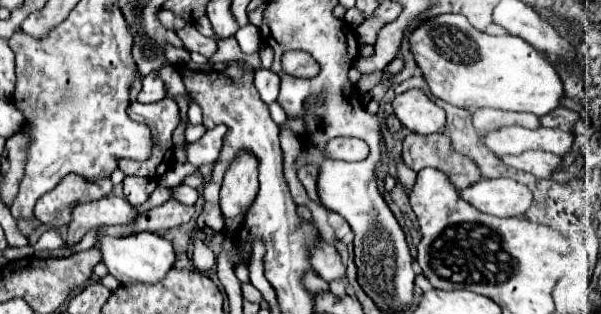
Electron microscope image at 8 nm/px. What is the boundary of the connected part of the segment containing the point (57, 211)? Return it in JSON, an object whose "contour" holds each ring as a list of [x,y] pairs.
{"contour":[[[69,174],[65,176],[57,188],[43,194],[37,200],[35,216],[43,224],[49,224],[53,228],[65,226],[71,220],[71,210],[79,202],[93,202],[107,194],[111,194],[113,182],[111,180],[97,180],[89,182],[83,176]]]}

